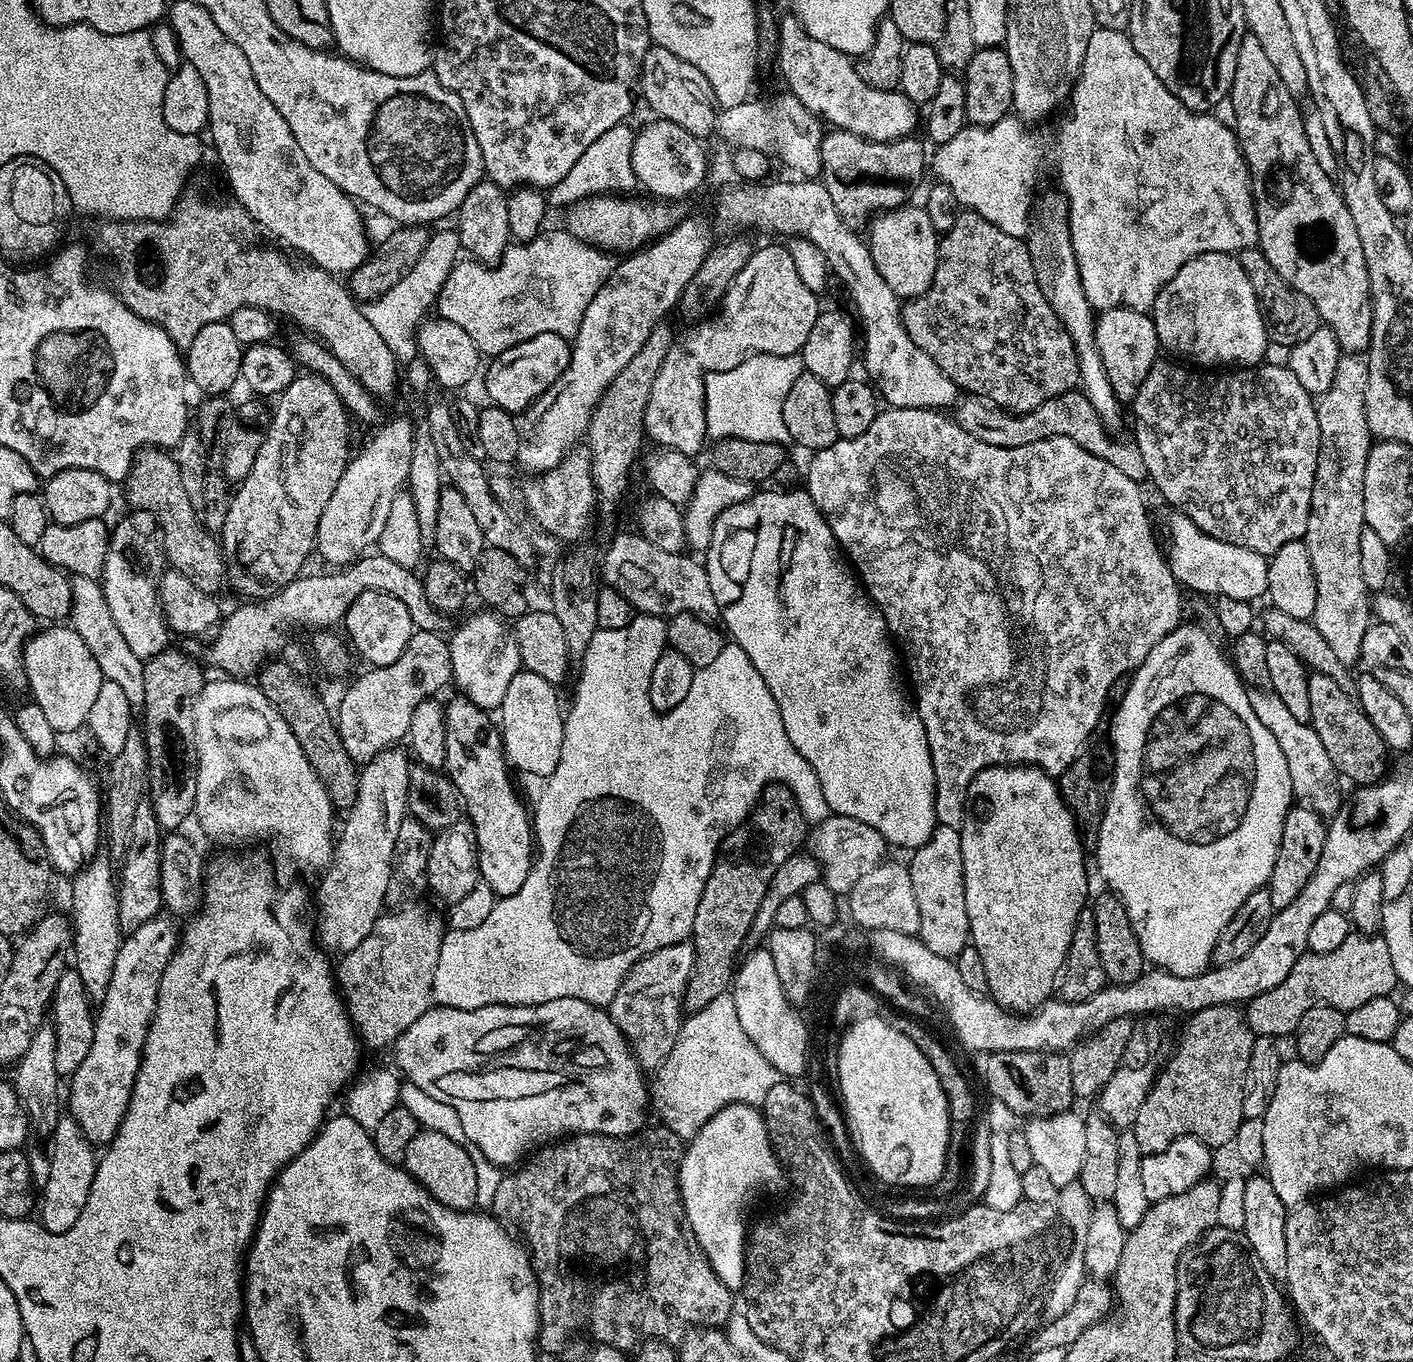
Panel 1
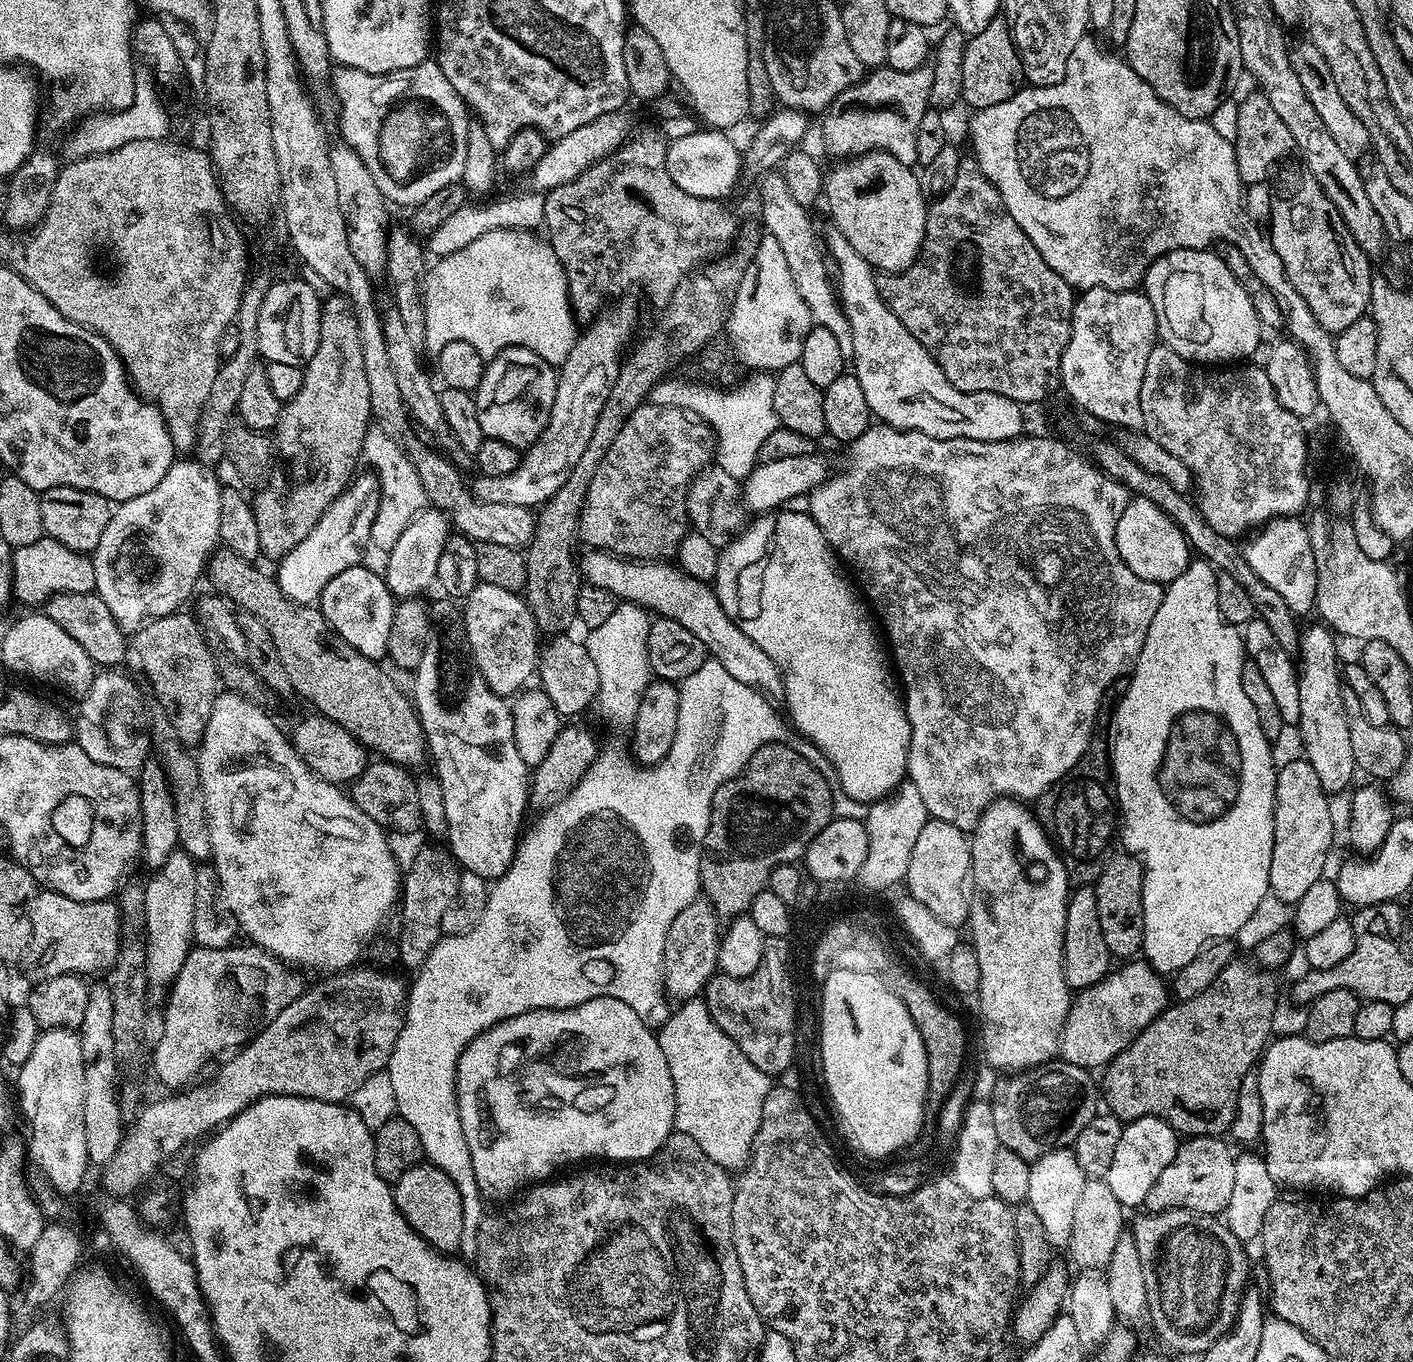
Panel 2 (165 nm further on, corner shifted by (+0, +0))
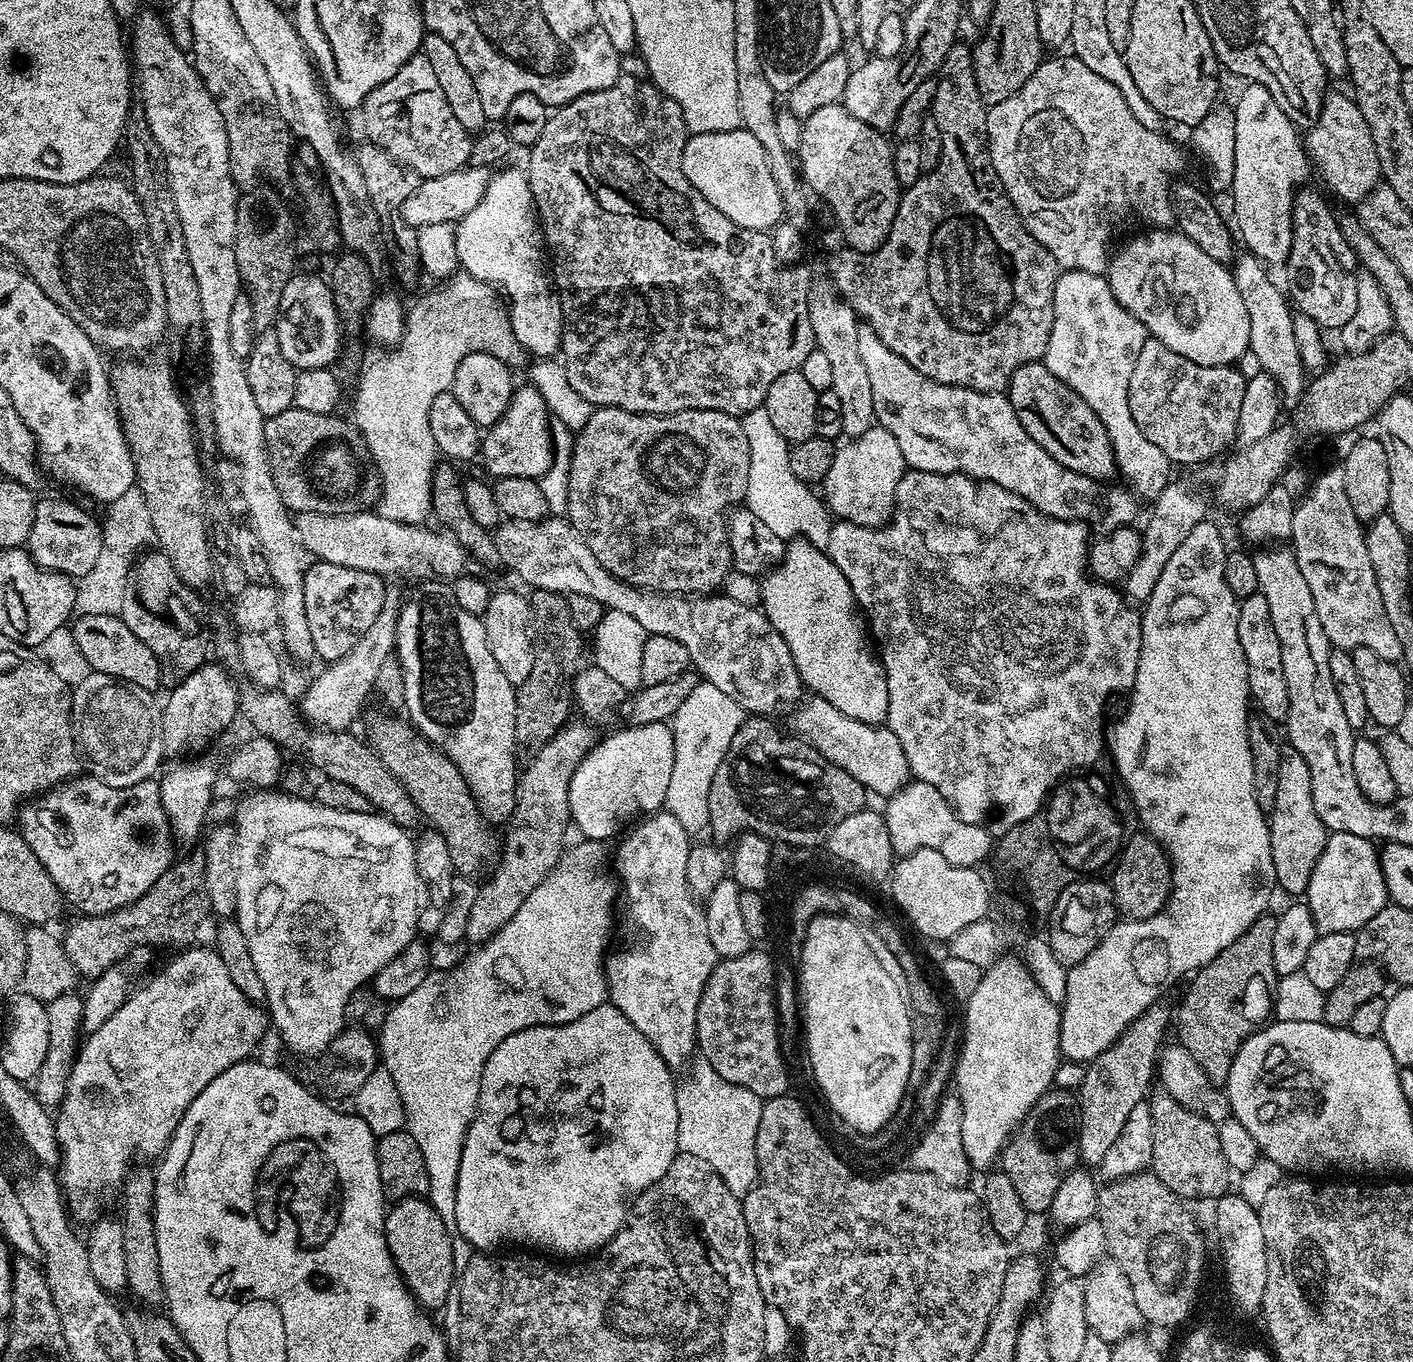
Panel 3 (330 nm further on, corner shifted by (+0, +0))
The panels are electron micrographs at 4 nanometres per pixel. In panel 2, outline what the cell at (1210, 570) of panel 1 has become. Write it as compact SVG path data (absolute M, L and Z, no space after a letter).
M1138 495L1129 499L1126 510L1122 510L1122 518L1118 518L1116 545L1118 554L1122 554L1122 562L1126 562L1138 578L1165 586L1174 582L1194 559L1188 540L1178 525L1161 508L1154 506L1154 502Z

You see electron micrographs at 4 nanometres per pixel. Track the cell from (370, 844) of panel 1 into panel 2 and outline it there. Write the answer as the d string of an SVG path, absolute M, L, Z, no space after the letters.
M242 944L230 948L193 947L167 989L169 992L168 1005L164 1008L164 1029L152 1052L152 1068L156 1071L157 1078L168 1087L165 1089L183 1089L207 1060L214 1059L219 1052L227 1053L247 1044L261 1031L263 1025L282 1014L282 1010L286 1010L290 1002L297 1000L306 991L306 983L304 984L300 977L303 975L299 971L286 966L283 960L272 956L257 944Z

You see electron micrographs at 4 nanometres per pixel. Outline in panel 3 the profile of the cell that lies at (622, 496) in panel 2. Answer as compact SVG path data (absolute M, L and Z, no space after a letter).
M597 407L592 417L575 433L572 461L570 462L568 511L566 519L576 535L598 558L604 569L618 580L646 588L649 592L666 592L691 596L712 594L723 585L729 572L733 571L732 548L728 543L726 513L735 509L746 494L750 478L750 442L746 442L746 430L737 417L718 410L686 410L673 416L647 416L641 412L627 412L621 408Z

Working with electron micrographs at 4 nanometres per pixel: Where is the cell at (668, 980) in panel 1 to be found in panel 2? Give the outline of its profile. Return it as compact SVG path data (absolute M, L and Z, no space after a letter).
M697 898L682 910L682 914L678 914L678 918L674 918L674 922L670 922L664 947L664 987L673 1001L699 997L706 982L717 975L722 930L716 926L716 920L718 914L709 900Z

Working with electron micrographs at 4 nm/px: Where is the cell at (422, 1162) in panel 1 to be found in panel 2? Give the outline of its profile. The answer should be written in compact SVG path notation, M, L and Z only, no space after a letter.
M421 1162L414 1165L402 1178L392 1185L392 1197L396 1209L406 1218L406 1222L414 1231L441 1254L456 1254L462 1242L462 1194L458 1194L458 1186L450 1182L450 1178L433 1164Z

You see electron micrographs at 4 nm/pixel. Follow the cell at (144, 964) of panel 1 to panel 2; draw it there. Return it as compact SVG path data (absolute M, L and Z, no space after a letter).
M182 850L172 852L166 862L162 862L162 866L155 869L151 873L152 876L148 882L143 885L144 896L145 896L145 918L143 935L146 937L144 941L145 948L145 962L144 962L144 975L148 977L149 985L156 986L156 984L164 984L163 986L171 985L172 981L175 980L178 970L182 968L182 962L188 957L190 949L193 947L194 941L192 938L192 923L194 922L194 878L196 877L196 869L198 867L197 861L191 860Z

